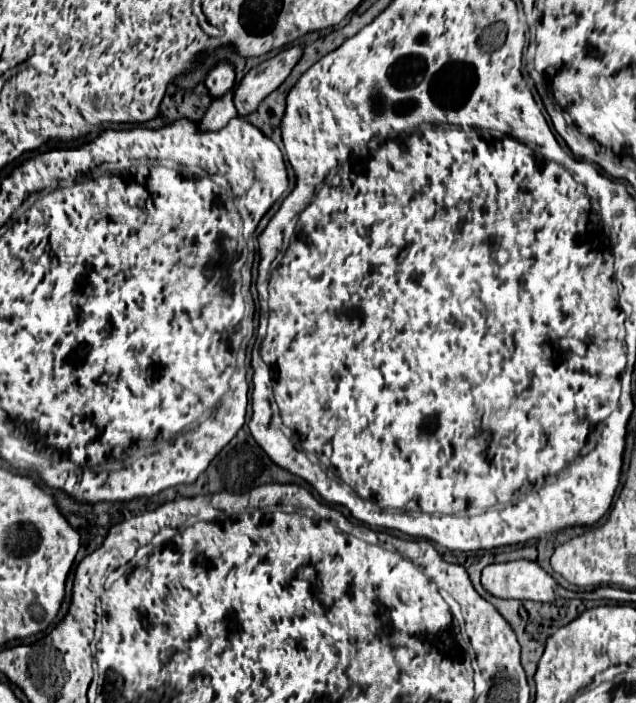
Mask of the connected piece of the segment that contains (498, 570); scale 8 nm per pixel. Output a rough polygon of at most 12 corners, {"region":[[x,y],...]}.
{"region":[[536,561],[492,563],[482,585],[502,599],[554,601],[558,583]]}

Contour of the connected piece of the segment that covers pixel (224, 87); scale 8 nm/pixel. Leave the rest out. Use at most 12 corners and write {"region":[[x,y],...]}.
{"region":[[218,61],[204,79],[212,97],[234,87],[234,65]]}

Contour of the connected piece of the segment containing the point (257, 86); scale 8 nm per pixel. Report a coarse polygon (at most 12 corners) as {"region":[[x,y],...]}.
{"region":[[294,45],[250,69],[236,87],[238,113],[256,111],[302,59]]}

